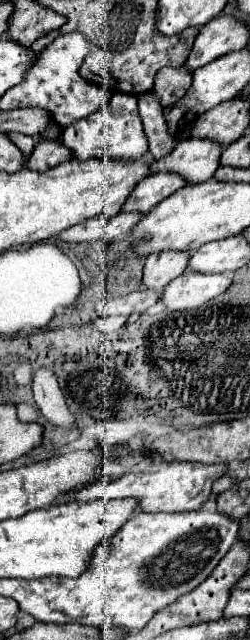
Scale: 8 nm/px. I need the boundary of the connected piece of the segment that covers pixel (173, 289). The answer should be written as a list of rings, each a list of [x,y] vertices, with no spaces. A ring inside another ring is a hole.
[[[186,269],[180,277],[176,277],[168,287],[164,287],[164,291],[160,293],[160,303],[166,305],[168,311],[186,311],[186,309],[194,309],[204,305],[206,301],[214,299],[216,295],[224,293],[230,287],[232,279],[230,275],[202,275],[202,273],[194,273],[190,269]]]

